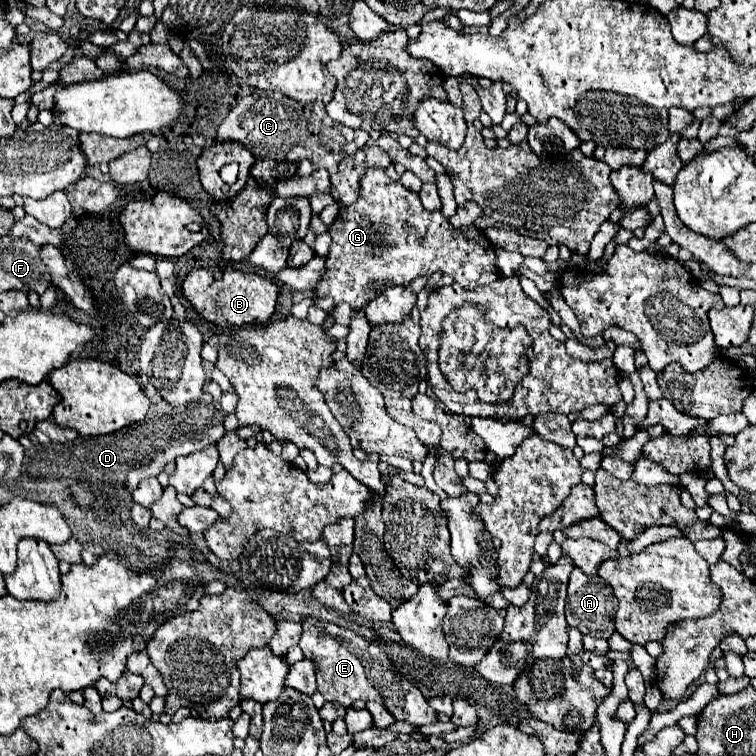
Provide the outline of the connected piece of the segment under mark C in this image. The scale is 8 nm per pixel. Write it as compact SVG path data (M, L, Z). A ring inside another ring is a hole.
M255 91L249 97L241 99L237 107L225 117L221 127L217 129L217 141L235 141L245 145L257 159L273 159L273 161L289 161L299 163L309 159L315 169L327 169L329 173L337 173L337 165L343 157L355 153L365 147L369 135L365 131L355 131L345 125L331 121L323 103L307 103L301 105L283 97L279 91Z

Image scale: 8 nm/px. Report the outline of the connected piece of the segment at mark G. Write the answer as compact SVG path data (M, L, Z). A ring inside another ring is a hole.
M367 169L361 177L359 199L353 205L339 209L337 219L329 225L329 233L333 241L325 259L327 271L315 287L315 293L317 297L333 297L335 303L349 303L351 309L361 309L391 285L409 285L415 277L433 275L435 271L459 277L459 285L465 289L475 289L499 279L495 249L479 229L473 225L467 229L455 229L441 211L425 211L419 195L405 189L399 181L391 181L383 169Z

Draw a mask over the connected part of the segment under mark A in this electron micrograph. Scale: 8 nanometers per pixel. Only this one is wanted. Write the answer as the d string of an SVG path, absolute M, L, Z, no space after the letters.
M581 569L571 571L569 589L567 589L567 607L565 607L569 627L579 629L583 635L609 639L615 631L615 623L613 623L615 609L617 609L617 601L613 589L607 583L603 583L603 579L599 579L597 575L585 575L581 573Z

